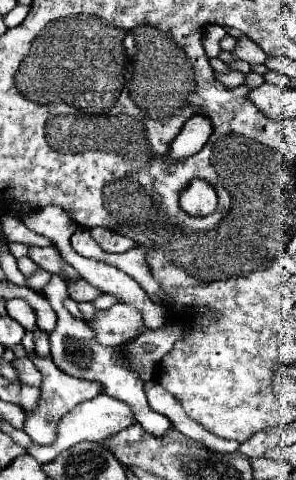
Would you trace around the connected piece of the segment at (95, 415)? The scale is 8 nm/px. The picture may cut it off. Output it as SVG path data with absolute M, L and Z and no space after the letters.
M98 395L92 401L84 401L80 405L76 405L68 415L64 415L58 423L58 435L56 441L52 443L52 447L40 447L36 443L32 443L28 447L28 455L32 455L38 463L50 463L56 455L60 455L62 451L66 451L72 445L78 445L82 441L102 441L108 439L110 435L126 429L128 425L132 425L136 419L130 411L130 407L126 407L124 403L108 397L108 395Z

